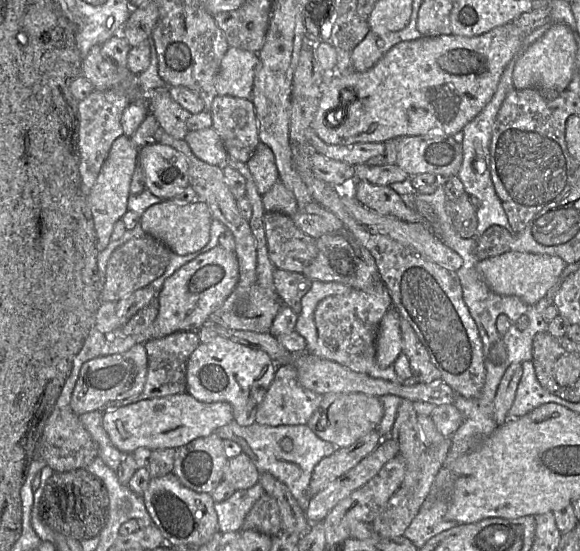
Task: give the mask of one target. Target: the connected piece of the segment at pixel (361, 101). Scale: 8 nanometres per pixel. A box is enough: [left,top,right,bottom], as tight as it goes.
[310,22,524,146]

